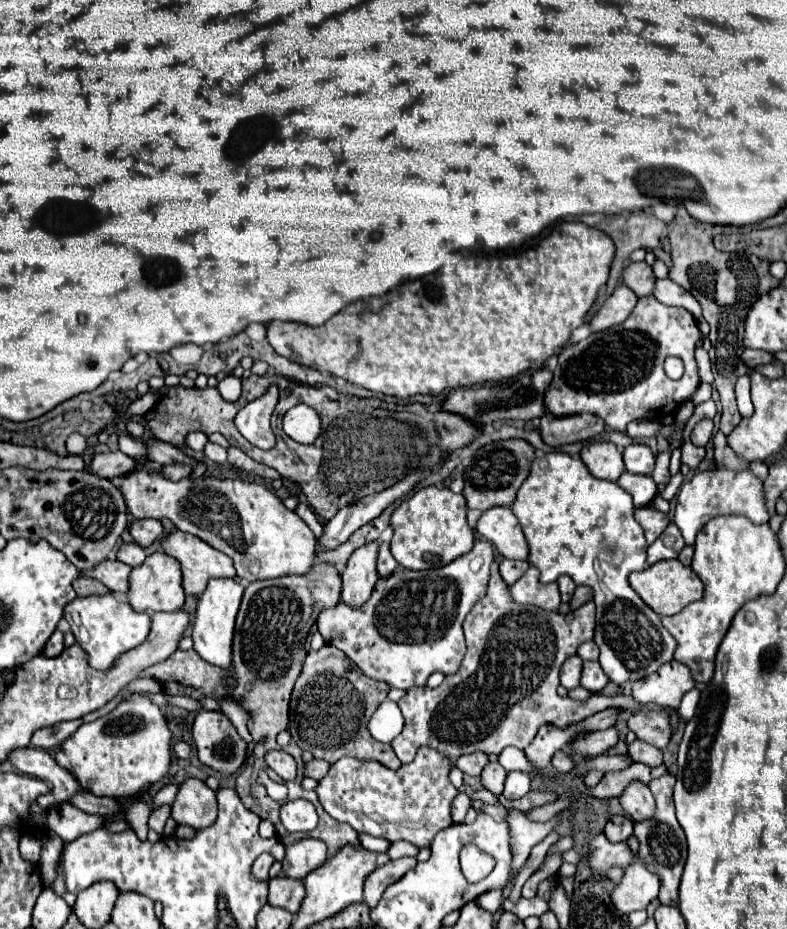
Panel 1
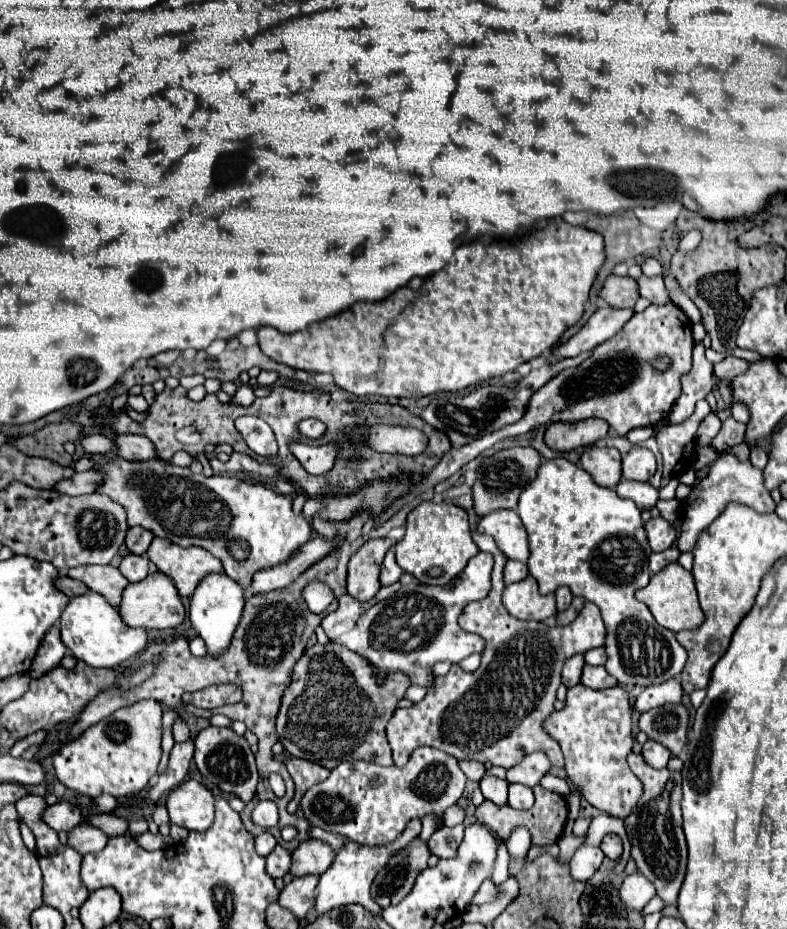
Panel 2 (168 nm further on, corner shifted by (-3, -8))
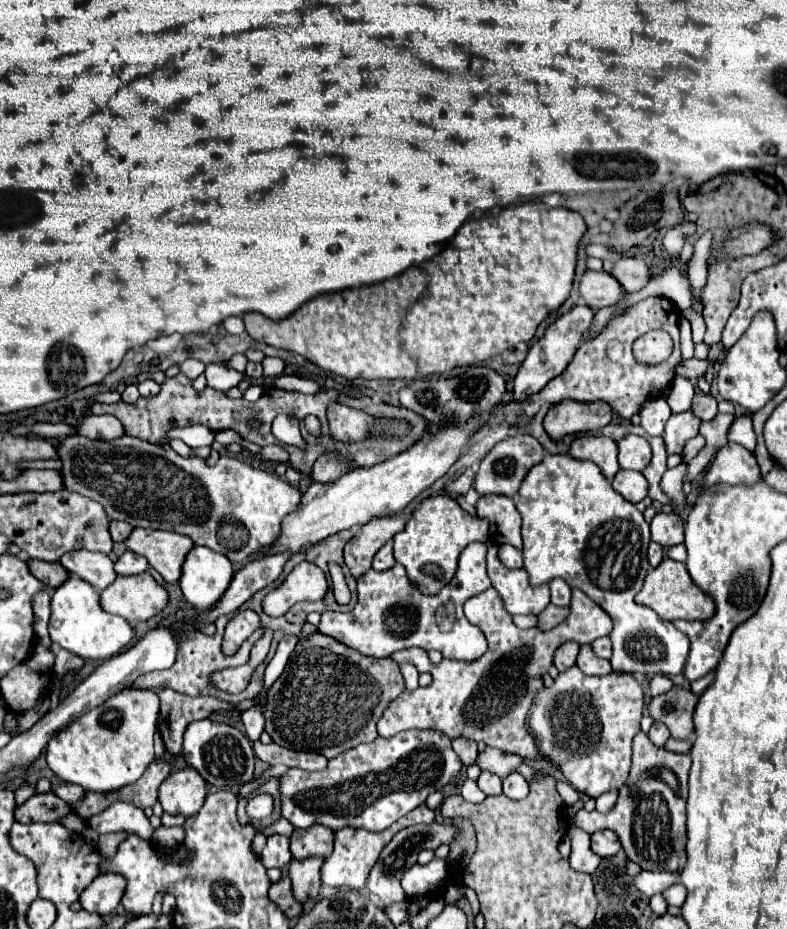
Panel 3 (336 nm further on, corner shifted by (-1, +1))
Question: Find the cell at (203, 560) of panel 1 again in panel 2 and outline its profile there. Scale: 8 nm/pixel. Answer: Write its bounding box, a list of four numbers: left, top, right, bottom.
[146,538,224,596]

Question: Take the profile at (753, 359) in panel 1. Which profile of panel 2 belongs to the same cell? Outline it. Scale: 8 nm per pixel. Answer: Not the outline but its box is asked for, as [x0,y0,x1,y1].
[714,356,750,380]

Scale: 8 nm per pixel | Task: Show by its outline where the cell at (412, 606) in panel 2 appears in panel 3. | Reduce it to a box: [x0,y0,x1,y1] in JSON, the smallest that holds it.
[318,543,490,661]

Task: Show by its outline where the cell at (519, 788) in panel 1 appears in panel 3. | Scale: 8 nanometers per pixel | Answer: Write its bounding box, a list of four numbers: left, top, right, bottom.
[502,773,528,799]

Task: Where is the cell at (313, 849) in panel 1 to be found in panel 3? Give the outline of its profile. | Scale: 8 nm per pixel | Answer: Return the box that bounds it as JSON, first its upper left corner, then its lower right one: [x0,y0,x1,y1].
[290,825,334,859]

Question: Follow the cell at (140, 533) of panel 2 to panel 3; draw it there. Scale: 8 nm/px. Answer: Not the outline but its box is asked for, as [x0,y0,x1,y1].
[110,521,132,541]

